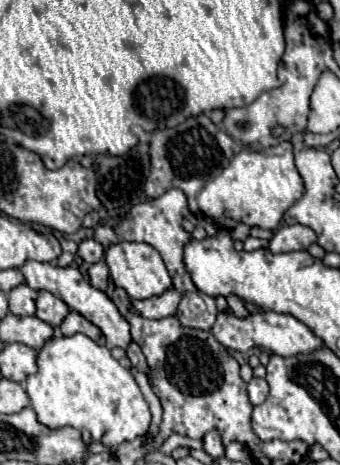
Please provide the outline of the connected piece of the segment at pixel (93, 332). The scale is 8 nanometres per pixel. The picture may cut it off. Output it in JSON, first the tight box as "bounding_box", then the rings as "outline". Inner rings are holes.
{"bounding_box":[60,311,102,343],"outline":[[[72,311],[66,319],[64,319],[64,323],[60,325],[60,331],[62,331],[62,335],[76,335],[76,333],[84,333],[84,335],[88,335],[92,341],[96,341],[96,343],[102,343],[102,331],[94,325],[94,323],[90,323],[88,319],[84,319],[80,313],[76,313],[76,311]]]}

